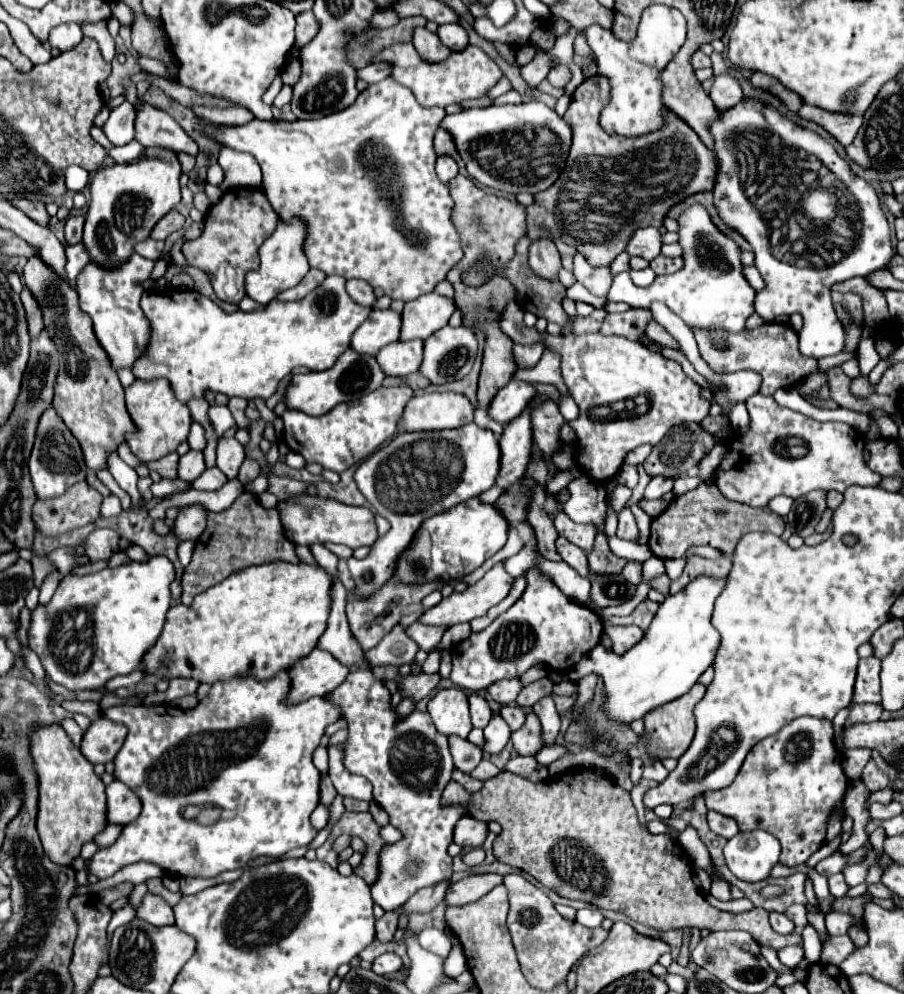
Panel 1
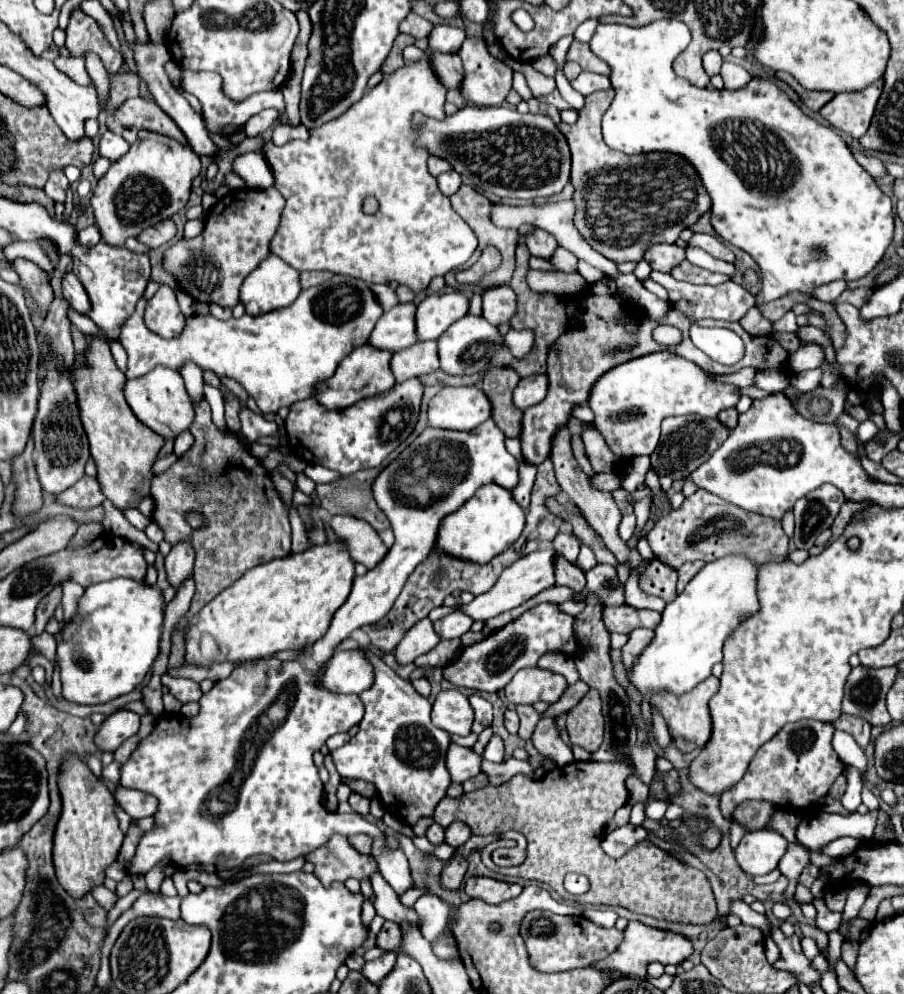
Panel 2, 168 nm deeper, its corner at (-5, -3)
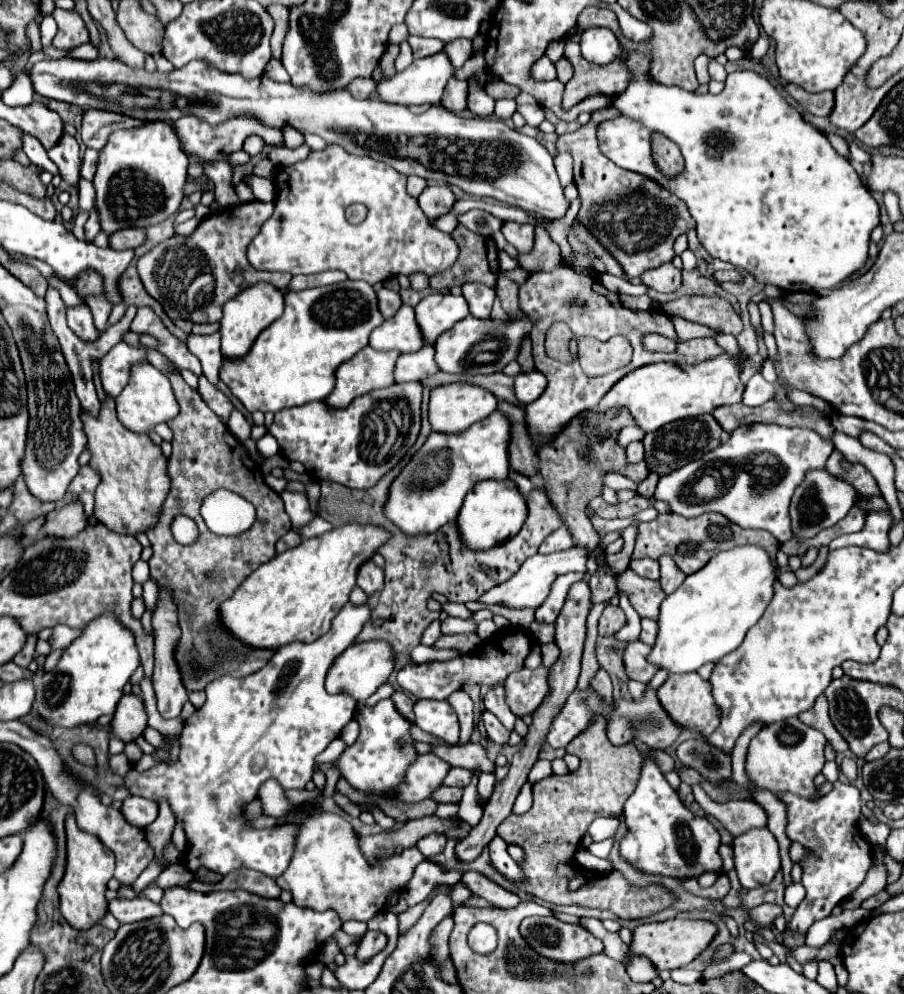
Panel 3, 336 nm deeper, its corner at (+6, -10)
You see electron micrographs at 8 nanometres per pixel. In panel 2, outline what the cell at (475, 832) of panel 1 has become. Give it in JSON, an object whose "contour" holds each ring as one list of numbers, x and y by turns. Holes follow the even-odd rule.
{"contour":[[453,822,451,826,445,828,445,844,449,844,451,848,461,848,471,836,471,830,467,824,463,822]]}

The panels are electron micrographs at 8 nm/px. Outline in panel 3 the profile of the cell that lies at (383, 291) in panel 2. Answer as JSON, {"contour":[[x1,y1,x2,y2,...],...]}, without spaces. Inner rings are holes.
{"contour":[[390,289,378,291,378,309,384,315,384,319,394,317,394,313,400,309,400,305,402,305,402,299,400,299,398,293,394,293]]}

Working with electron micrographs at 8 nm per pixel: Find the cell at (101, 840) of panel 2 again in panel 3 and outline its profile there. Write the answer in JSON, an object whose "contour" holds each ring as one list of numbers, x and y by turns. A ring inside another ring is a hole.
{"contour":[[74,813,66,815,66,871,58,885,58,895,60,911,68,923,72,923,76,929,88,929,88,925,94,925,102,919,108,907,104,891,106,883,112,879,112,873,114,873,112,851,106,849,106,845,98,837,92,837,92,833,80,831]]}

